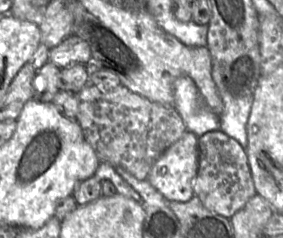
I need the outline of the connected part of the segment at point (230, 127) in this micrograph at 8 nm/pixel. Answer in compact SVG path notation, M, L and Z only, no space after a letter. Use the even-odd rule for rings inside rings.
M213 63L212 79L223 101L223 111L219 115L220 130L237 140L246 151L248 146L247 123L253 103L253 95L237 97L228 90L222 69Z

